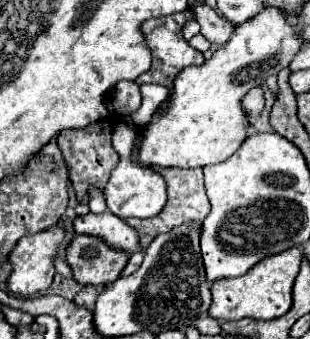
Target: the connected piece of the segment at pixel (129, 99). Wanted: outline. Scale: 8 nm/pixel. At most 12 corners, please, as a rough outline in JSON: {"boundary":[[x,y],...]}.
{"boundary":[[122,80],[114,89],[116,113],[132,114],[140,106],[136,82]]}

